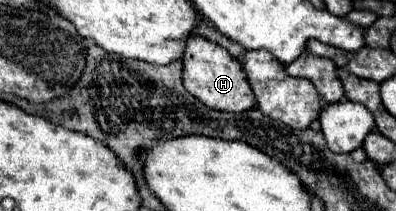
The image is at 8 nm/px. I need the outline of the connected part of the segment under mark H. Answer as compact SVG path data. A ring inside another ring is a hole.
M189 36L185 46L185 56L181 62L183 62L183 72L181 72L183 86L205 106L225 112L245 112L255 106L255 96L245 80L239 60L233 58L223 46L217 46L203 36Z

